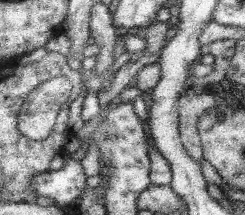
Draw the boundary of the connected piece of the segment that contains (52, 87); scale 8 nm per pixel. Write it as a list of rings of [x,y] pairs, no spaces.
[[[54,77],[42,81],[28,93],[16,115],[16,131],[32,141],[46,141],[54,129],[60,107],[70,97],[70,79]]]

